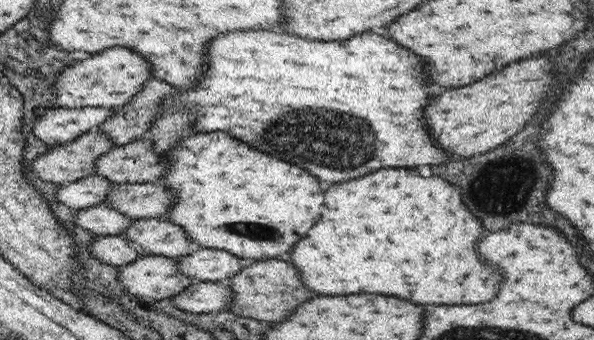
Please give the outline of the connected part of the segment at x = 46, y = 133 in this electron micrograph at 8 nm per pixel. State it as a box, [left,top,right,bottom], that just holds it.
[31,107,114,145]

